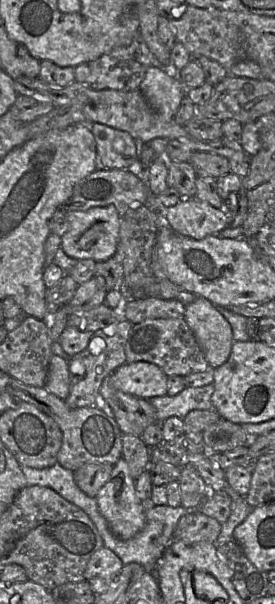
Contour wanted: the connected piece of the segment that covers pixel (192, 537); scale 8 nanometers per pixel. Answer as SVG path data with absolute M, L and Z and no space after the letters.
M189 512L179 521L174 530L173 540L180 540L187 545L215 543L222 524L202 513Z

